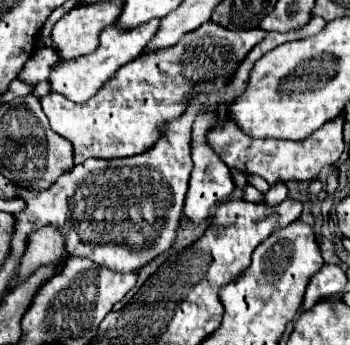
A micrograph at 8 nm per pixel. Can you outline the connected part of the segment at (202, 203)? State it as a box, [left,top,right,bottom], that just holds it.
[183,115,235,225]

